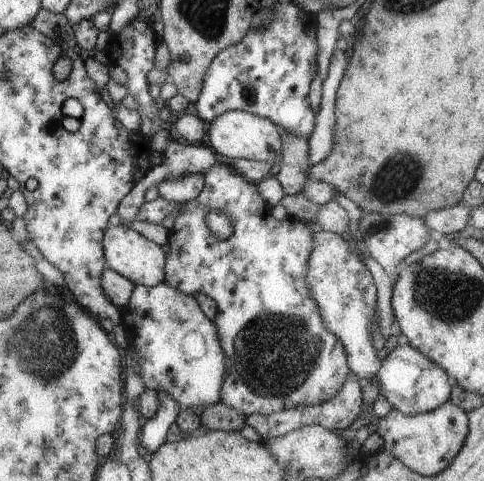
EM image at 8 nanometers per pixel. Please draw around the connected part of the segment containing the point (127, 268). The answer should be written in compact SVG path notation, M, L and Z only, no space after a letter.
M121 223L105 230L102 241L106 267L120 273L135 285L154 286L164 281L166 253L161 246L145 239L144 235L137 233L134 229Z

